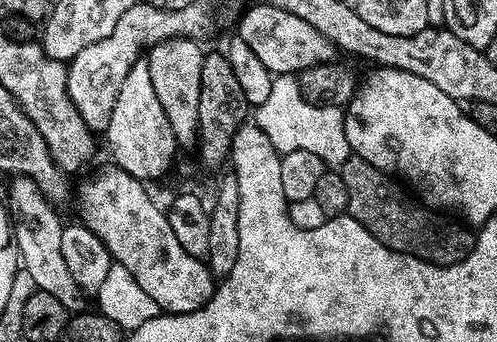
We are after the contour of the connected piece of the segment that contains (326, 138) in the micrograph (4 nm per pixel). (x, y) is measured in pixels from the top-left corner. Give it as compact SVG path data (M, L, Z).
M277 75L272 78L269 94L256 106L255 124L267 135L267 139L284 155L291 151L311 151L311 155L319 155L326 166L340 167L351 155L345 130L345 113L335 105L313 105L301 94L301 82L293 75Z

